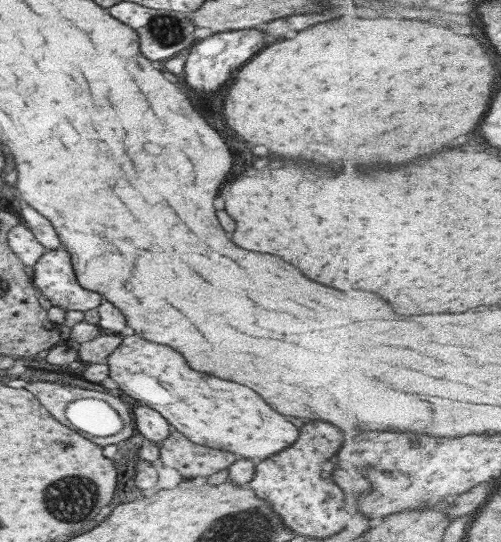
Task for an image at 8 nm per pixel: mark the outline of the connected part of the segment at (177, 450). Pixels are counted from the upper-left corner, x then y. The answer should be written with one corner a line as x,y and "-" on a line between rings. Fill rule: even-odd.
172,430
159,446
159,458
163,466
174,468
182,479
196,476
210,476
218,470
227,469
238,456
230,452
210,450
194,444
184,438
183,434

